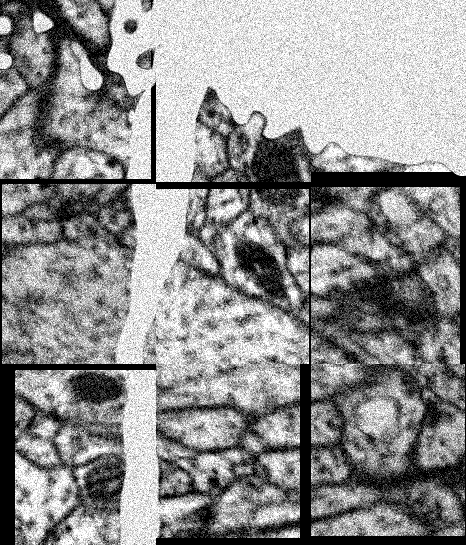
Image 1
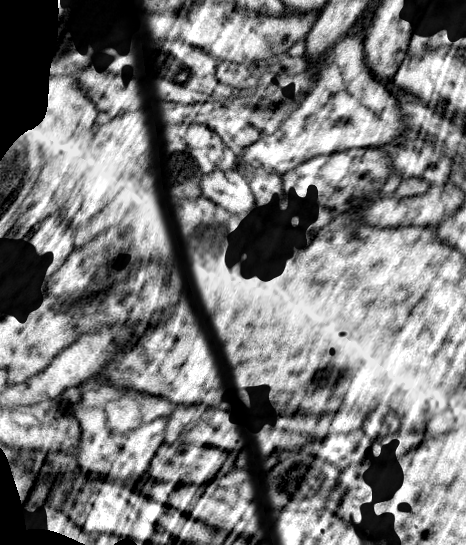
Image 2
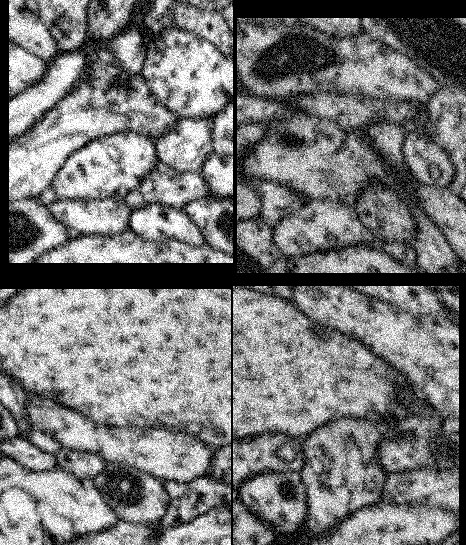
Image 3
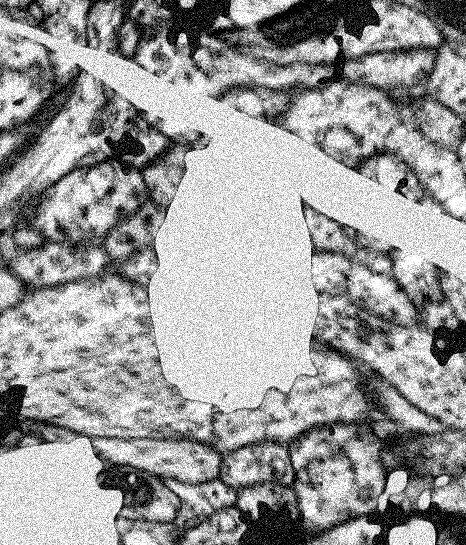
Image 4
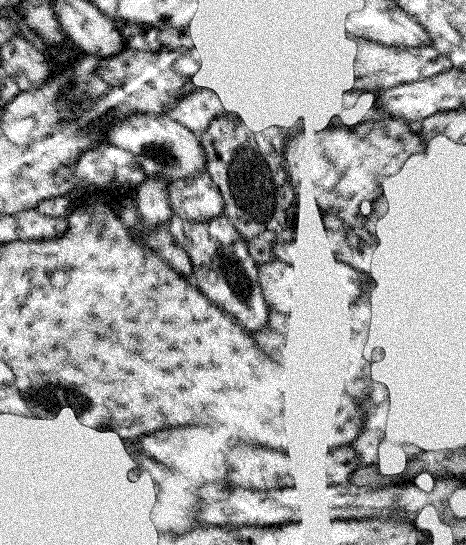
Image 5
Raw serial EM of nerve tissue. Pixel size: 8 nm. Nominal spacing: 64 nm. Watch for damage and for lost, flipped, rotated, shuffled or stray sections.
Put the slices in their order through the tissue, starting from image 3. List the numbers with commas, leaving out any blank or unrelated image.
3, 4, 2, 1, 5

